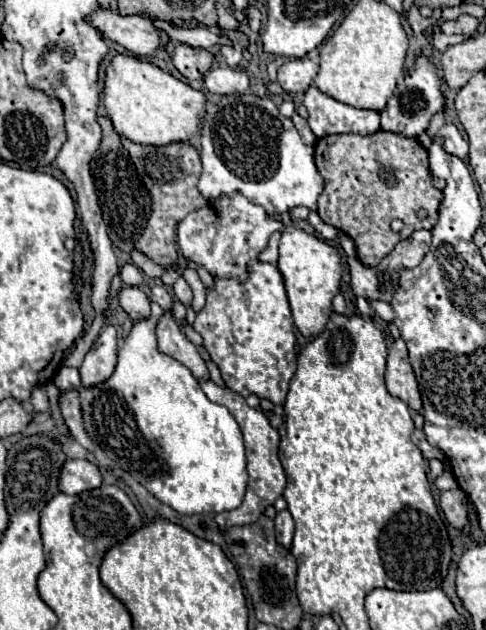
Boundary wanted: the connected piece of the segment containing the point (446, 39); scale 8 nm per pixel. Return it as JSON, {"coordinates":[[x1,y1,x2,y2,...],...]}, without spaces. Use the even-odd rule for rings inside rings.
{"coordinates":[[435,33,433,35,433,45,437,49,445,49,445,47,449,47,453,43,463,43,463,41,465,41,463,35,445,35,445,33]]}

